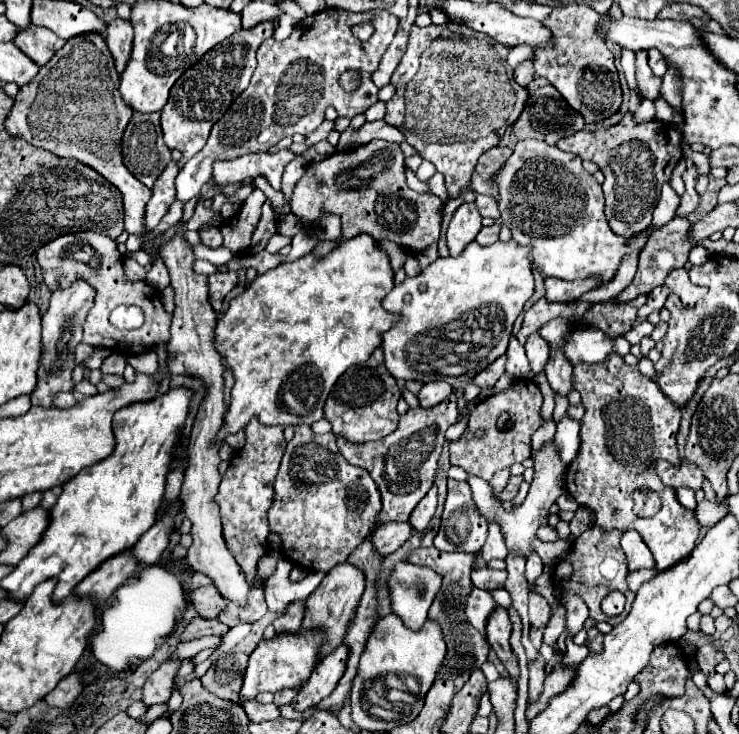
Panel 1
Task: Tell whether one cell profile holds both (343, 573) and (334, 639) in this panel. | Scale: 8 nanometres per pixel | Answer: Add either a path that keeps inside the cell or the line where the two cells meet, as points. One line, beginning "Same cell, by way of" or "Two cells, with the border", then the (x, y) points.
Same cell, by way of (350, 603), (338, 626)

